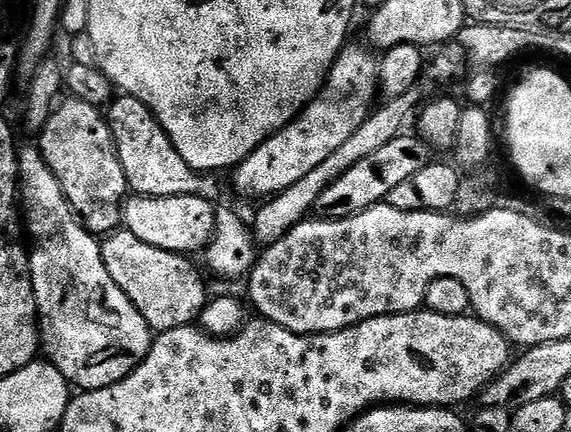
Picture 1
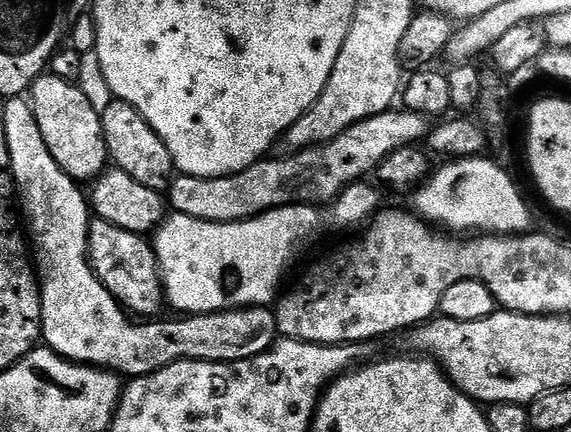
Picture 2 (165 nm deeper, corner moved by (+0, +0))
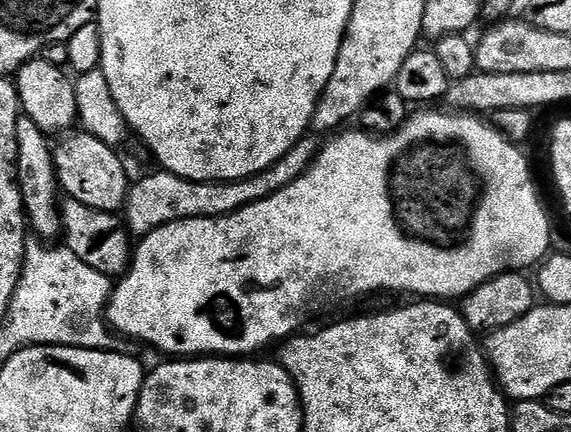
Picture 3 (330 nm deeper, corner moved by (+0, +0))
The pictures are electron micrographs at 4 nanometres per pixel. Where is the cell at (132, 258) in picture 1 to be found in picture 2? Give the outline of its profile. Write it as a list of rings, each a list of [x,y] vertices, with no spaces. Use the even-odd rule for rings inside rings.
[[[99,218],[93,219],[88,226],[88,263],[102,286],[106,286],[106,290],[110,290],[113,298],[121,301],[129,313],[137,312],[140,318],[161,315],[160,307],[165,307],[166,301],[156,266],[156,251],[141,233],[122,230]]]

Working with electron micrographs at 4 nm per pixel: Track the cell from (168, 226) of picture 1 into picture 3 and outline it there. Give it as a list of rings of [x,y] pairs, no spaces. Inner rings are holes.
[[[83,130],[73,131],[61,140],[64,141],[60,145],[58,143],[55,145],[54,159],[58,184],[63,195],[82,202],[82,206],[90,206],[94,210],[119,213],[128,202],[130,187],[128,172],[120,161],[121,153],[106,142],[98,142],[98,138]]]

